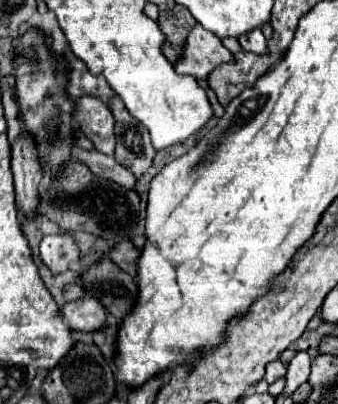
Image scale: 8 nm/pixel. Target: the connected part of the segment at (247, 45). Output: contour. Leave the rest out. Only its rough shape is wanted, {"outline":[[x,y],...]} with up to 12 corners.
{"outline":[[260,29],[238,43],[244,51],[264,55],[266,39]]}

